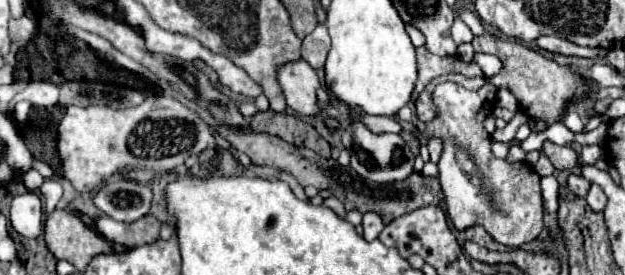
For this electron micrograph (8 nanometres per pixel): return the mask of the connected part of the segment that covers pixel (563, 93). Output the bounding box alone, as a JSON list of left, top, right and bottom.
[415,33,591,125]

